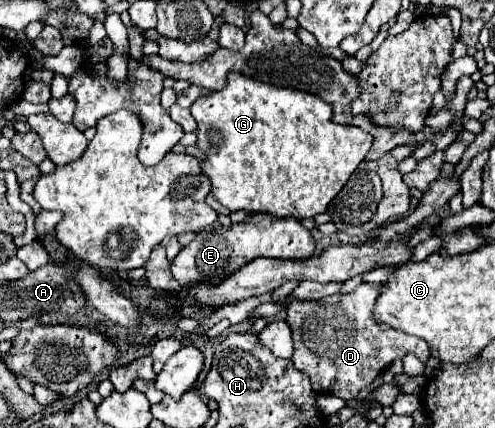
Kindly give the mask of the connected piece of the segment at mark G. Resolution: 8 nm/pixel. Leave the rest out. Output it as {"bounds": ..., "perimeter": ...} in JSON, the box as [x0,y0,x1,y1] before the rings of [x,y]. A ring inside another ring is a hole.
{"bounds":[191,72,373,219],"perimeter":[[[236,72],[229,73],[229,83],[221,91],[199,97],[191,105],[191,115],[197,121],[197,147],[205,153],[201,171],[209,177],[215,199],[229,211],[269,213],[295,219],[311,219],[325,213],[333,197],[365,159],[373,141],[373,137],[359,127],[333,123],[331,107],[323,99],[317,99],[317,95],[257,83]]]}

